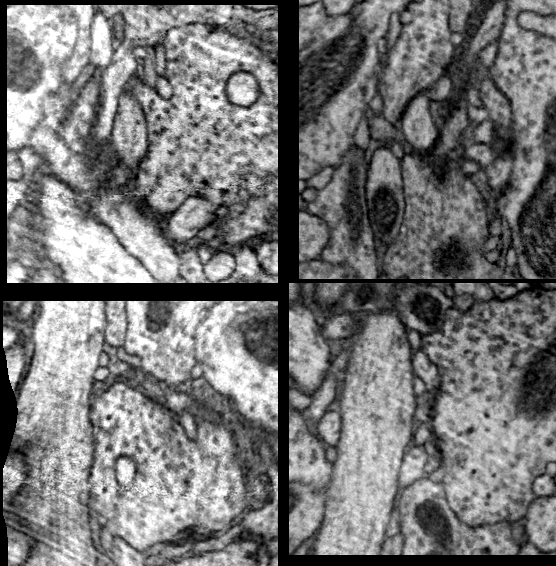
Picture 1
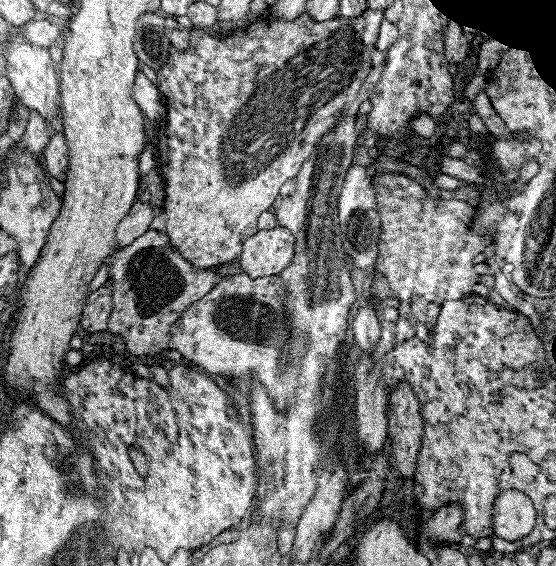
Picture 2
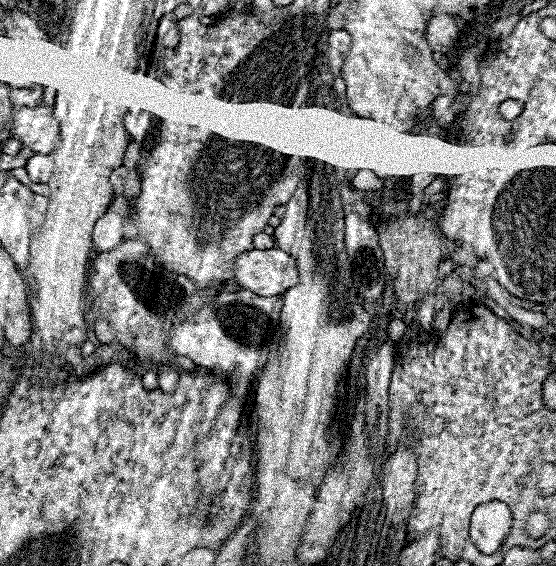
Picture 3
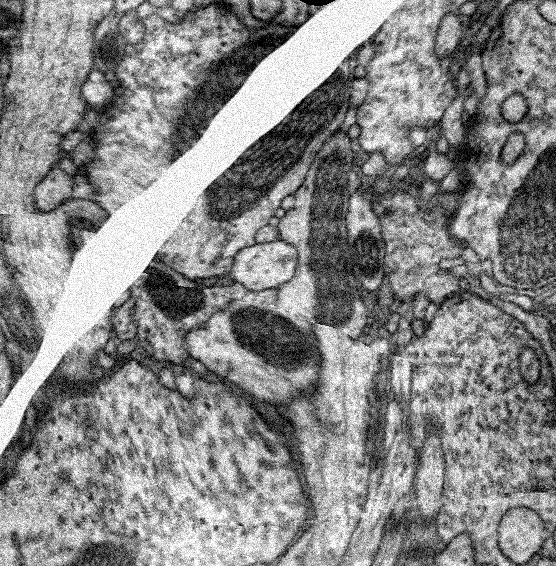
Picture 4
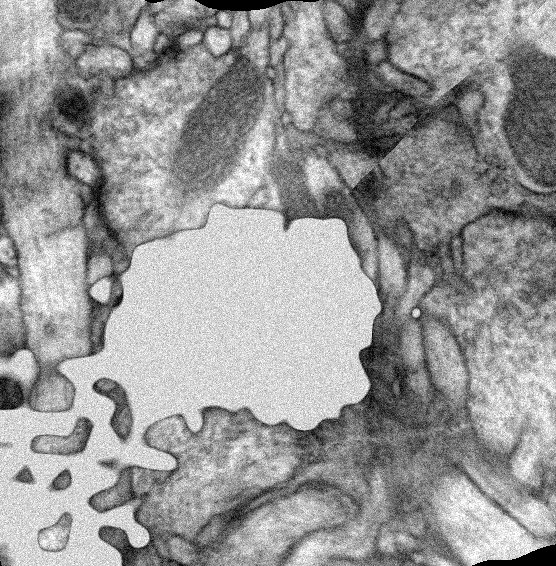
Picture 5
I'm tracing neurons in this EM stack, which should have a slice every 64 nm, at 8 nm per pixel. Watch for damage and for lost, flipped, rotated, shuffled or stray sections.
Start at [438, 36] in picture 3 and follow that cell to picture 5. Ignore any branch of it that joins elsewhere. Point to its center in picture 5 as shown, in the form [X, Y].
[338, 21]

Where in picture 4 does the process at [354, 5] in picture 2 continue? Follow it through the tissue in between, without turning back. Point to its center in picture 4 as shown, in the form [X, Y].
[295, 9]

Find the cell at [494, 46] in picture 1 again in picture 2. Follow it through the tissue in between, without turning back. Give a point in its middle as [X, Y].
[479, 80]

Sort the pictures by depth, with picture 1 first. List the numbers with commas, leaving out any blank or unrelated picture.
1, 5, 2, 4, 3

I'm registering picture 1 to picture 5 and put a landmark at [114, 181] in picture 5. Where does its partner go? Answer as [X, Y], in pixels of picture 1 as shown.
[449, 390]

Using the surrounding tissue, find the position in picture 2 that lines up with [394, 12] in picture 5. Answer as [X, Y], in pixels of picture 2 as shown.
[502, 51]

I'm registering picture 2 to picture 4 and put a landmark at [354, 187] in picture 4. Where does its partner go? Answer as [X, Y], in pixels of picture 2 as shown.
[355, 168]

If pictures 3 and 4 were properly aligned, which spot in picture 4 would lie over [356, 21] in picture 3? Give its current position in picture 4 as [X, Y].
[374, 67]

